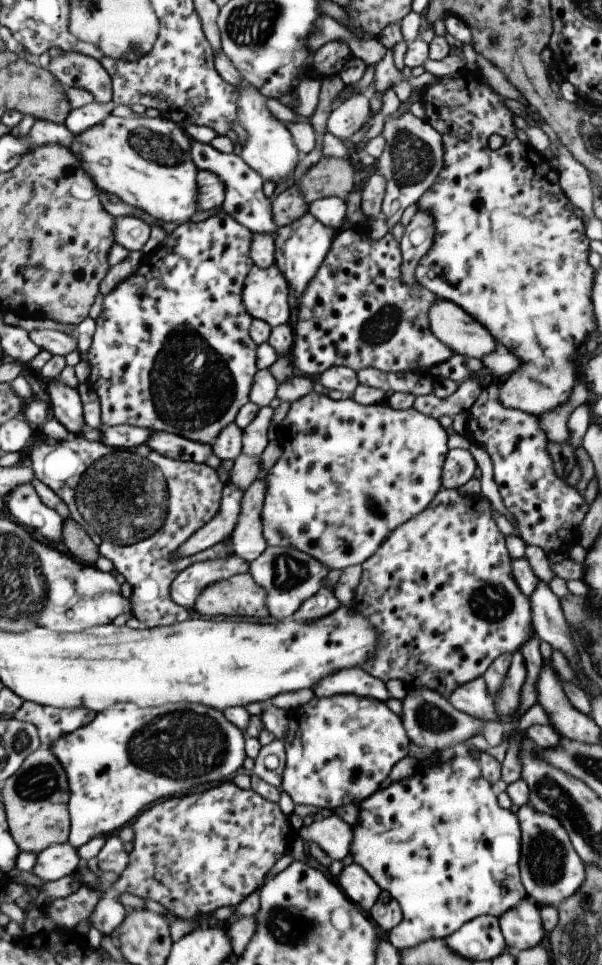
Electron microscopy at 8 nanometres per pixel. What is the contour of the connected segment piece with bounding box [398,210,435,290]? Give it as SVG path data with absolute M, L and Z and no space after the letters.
M421 210L413 215L411 222L404 228L398 242L401 253L399 276L407 288L421 288L415 280L414 270L421 256L425 256L425 252L431 248L433 234L433 218L429 216L429 212Z

